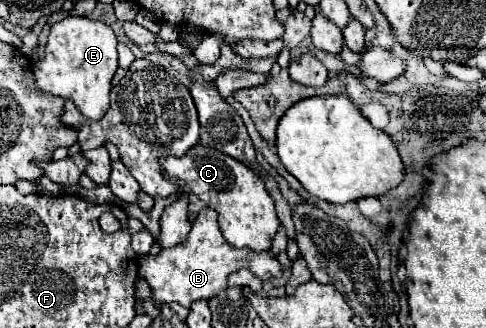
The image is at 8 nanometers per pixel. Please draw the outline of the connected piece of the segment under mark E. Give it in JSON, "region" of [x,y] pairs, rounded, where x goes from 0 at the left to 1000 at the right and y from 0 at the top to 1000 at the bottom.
{"region":[[[138,49],[105,79],[93,171],[68,183],[64,213],[80,280],[150,305],[171,354],[200,372],[224,335],[228,244],[241,220],[241,116],[216,67]]]}

